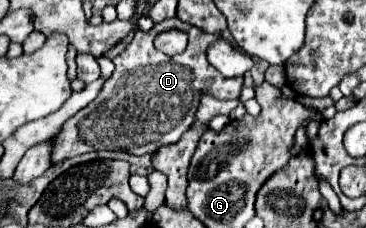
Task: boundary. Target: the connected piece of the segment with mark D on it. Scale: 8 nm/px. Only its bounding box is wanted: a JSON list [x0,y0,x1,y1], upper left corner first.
[51,18,243,164]

